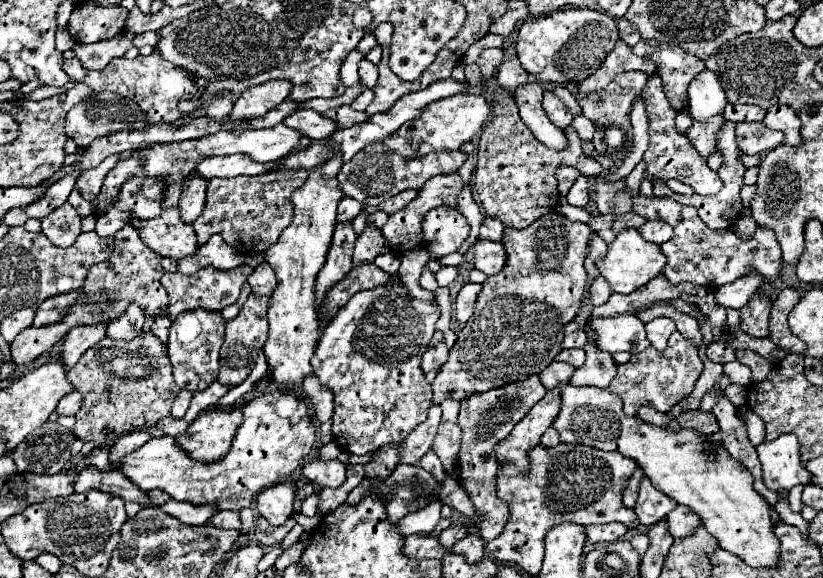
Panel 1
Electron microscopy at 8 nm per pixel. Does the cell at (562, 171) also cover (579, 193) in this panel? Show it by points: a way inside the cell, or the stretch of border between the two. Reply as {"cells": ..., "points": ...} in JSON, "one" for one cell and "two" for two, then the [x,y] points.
{"cells":"two","points":[[565,197],[569,193],[571,186],[574,184],[574,181],[577,178],[579,178],[581,174]]}

